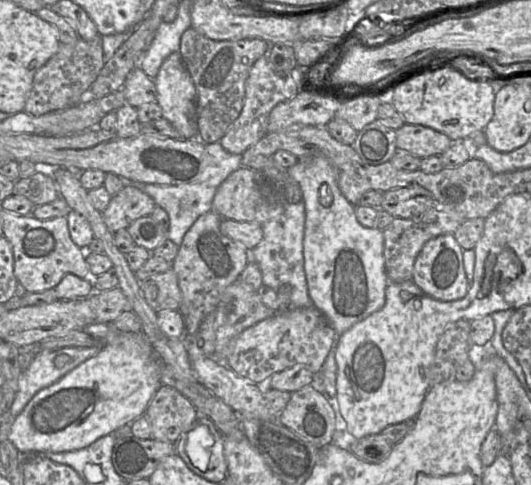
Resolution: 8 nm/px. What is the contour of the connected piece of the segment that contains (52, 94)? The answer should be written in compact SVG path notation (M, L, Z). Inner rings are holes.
M101 37L90 41L80 38L74 44L60 43L56 54L35 73L25 112L32 116L41 116L76 106L83 101L105 63Z

